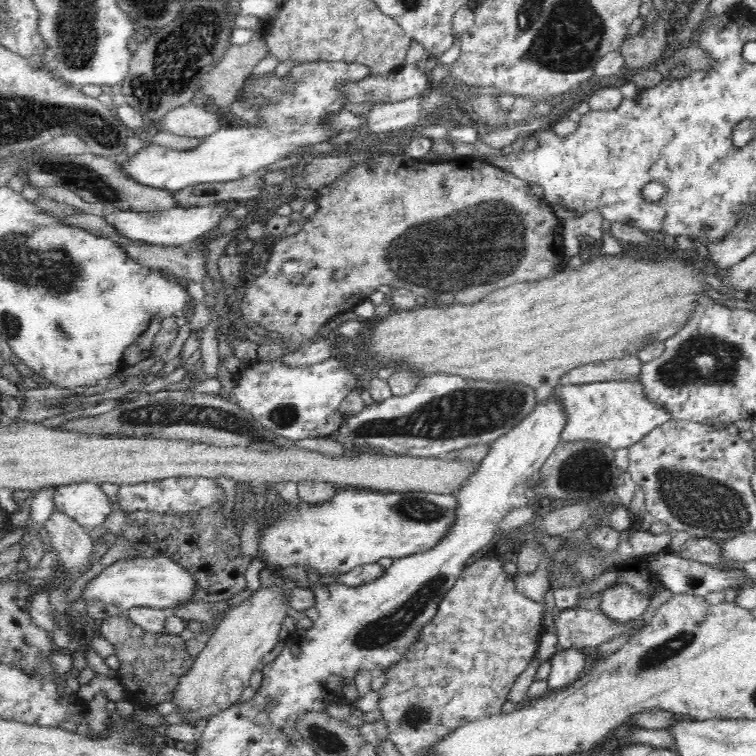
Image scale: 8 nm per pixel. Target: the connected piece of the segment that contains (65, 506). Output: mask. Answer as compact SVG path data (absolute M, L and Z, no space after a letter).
M94 483L59 486L54 502L56 509L64 511L87 530L100 528L113 511L110 497L99 484Z

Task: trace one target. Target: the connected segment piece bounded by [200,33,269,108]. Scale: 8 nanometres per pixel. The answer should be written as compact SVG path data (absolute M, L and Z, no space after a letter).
M262 33L254 34L245 44L229 45L200 90L224 108L236 100L244 82L252 76L252 70L268 56L268 52Z

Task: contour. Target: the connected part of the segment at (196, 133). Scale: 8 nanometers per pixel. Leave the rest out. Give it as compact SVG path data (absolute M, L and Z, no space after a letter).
M188 104L168 112L168 115L164 116L162 126L164 127L164 130L168 130L178 136L204 139L213 133L219 132L221 130L221 123L224 123L221 120L221 116L214 110L210 112L203 106Z

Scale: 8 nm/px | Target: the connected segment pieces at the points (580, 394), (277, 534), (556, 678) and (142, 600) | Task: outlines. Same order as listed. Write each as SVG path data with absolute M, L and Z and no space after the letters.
M641 376L630 380L593 381L591 384L557 385L553 393L563 400L568 413L568 424L560 441L594 440L614 451L629 449L642 440L653 428L672 420L672 411L647 398Z
M341 488L336 496L322 506L306 506L299 502L295 508L290 502L280 504L280 518L275 524L260 532L259 550L267 565L276 568L302 566L306 572L317 570L320 575L340 571L340 574L361 564L375 563L380 558L401 559L414 554L424 554L436 548L455 527L460 512L460 501L456 495L436 495L424 492L406 494L384 494L364 488Z
M561 646L550 661L548 690L558 690L572 684L586 668L586 651L579 646Z
M149 551L142 557L120 559L104 568L98 576L86 582L83 594L89 601L89 616L104 620L109 616L125 614L129 608L136 606L174 615L178 608L195 601L198 587L196 573L168 556L154 556L154 552Z

